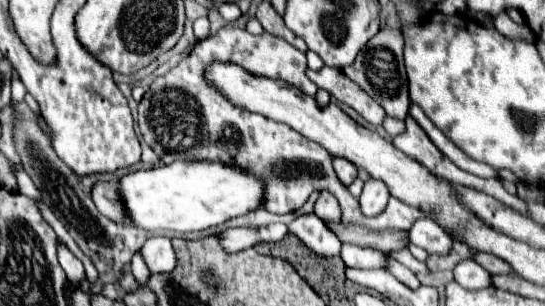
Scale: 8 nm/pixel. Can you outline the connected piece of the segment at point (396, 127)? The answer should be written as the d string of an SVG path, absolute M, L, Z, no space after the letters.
M384 117L384 121L382 121L382 127L386 129L386 133L388 135L392 135L392 137L396 137L396 135L400 135L402 131L404 131L404 121L400 121L400 119L394 119L394 117Z

